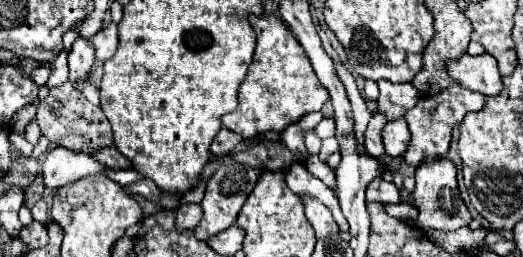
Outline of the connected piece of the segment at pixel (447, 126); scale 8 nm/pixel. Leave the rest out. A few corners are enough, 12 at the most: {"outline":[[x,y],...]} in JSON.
{"outline":[[460,85],[420,99],[404,117],[406,163],[448,153],[454,125],[484,95]]}

